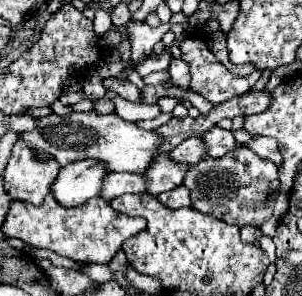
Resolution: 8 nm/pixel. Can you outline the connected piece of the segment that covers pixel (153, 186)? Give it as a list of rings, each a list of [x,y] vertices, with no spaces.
[[[161,153],[155,159],[155,163],[151,165],[151,169],[147,169],[147,175],[145,175],[149,179],[147,193],[159,195],[163,191],[171,191],[171,189],[183,185],[183,173],[187,173],[187,169],[189,169],[189,165],[175,163],[165,153]]]

